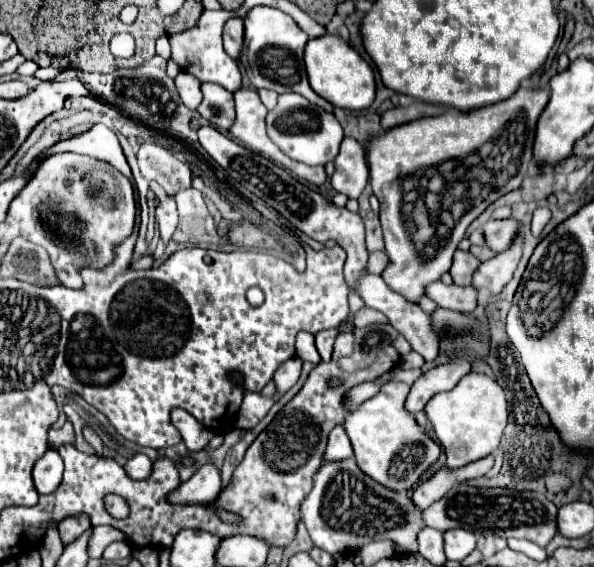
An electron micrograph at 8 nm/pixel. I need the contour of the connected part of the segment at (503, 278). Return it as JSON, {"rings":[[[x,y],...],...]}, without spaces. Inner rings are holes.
{"rings":[[[519,232],[519,236],[513,240],[511,248],[497,254],[495,258],[483,262],[475,274],[473,274],[473,286],[477,290],[487,288],[493,296],[501,294],[501,290],[505,288],[505,284],[513,278],[513,272],[517,268],[517,262],[521,258],[521,244],[523,244],[523,232]]]}

